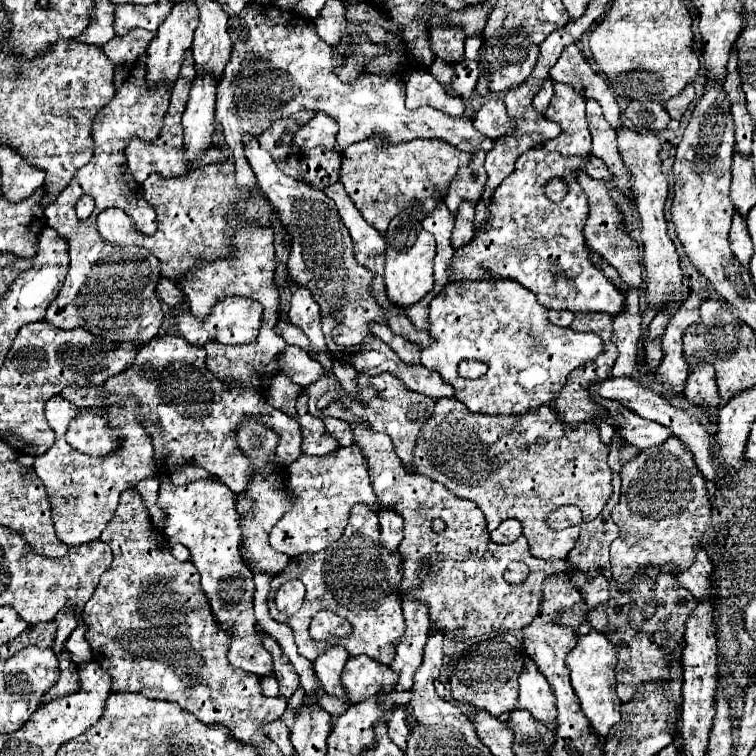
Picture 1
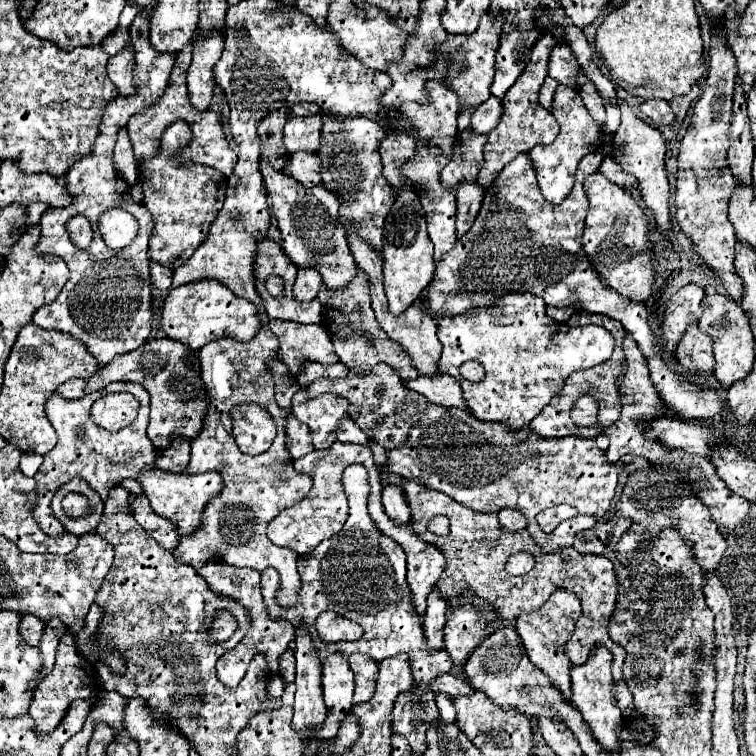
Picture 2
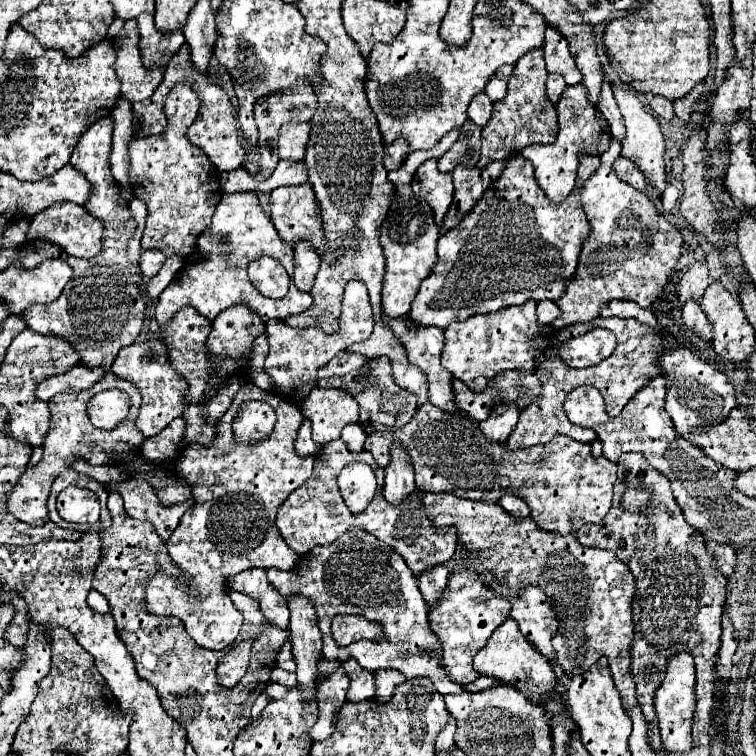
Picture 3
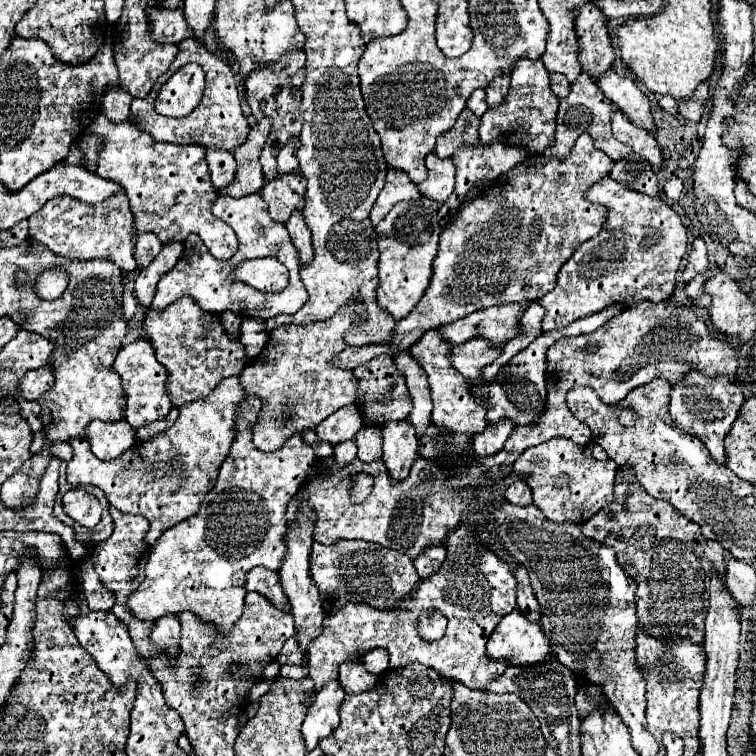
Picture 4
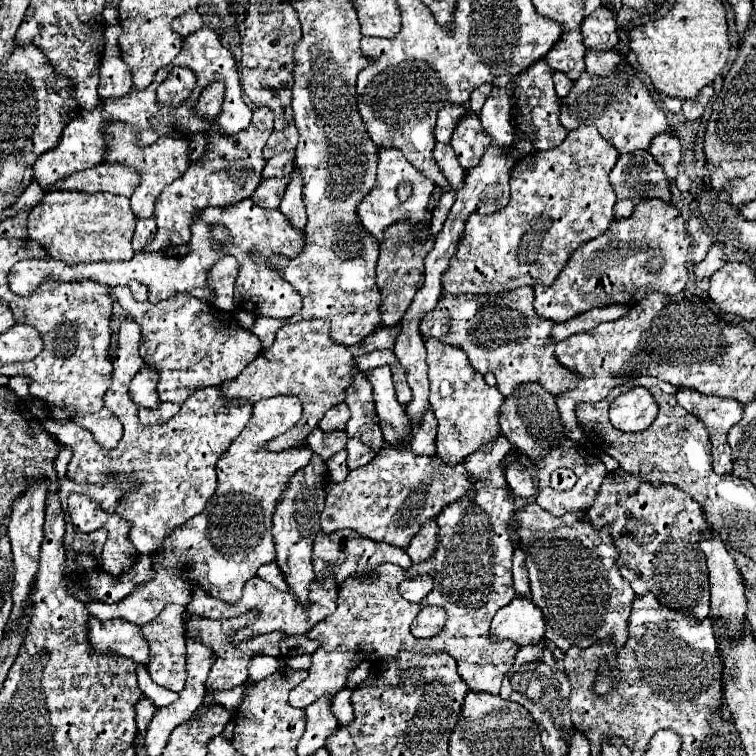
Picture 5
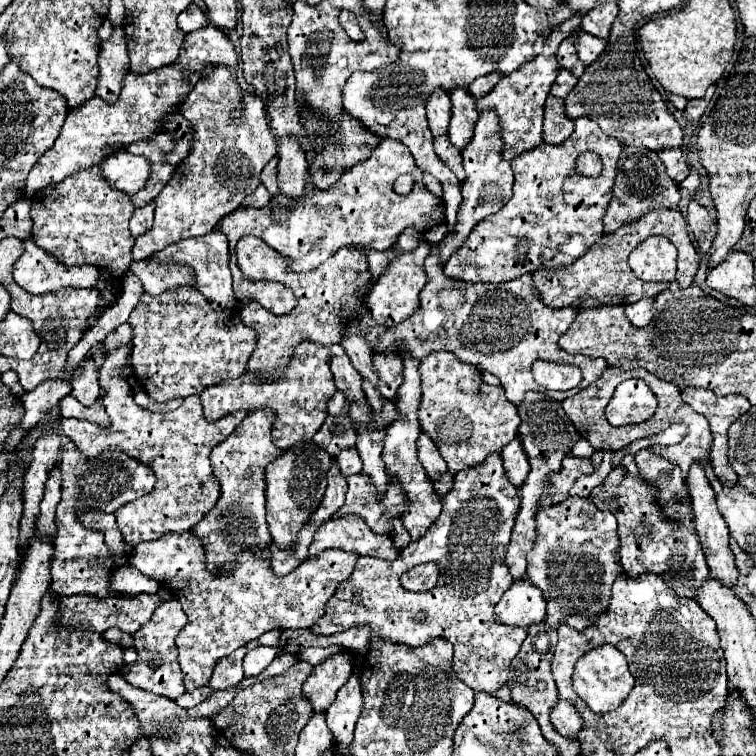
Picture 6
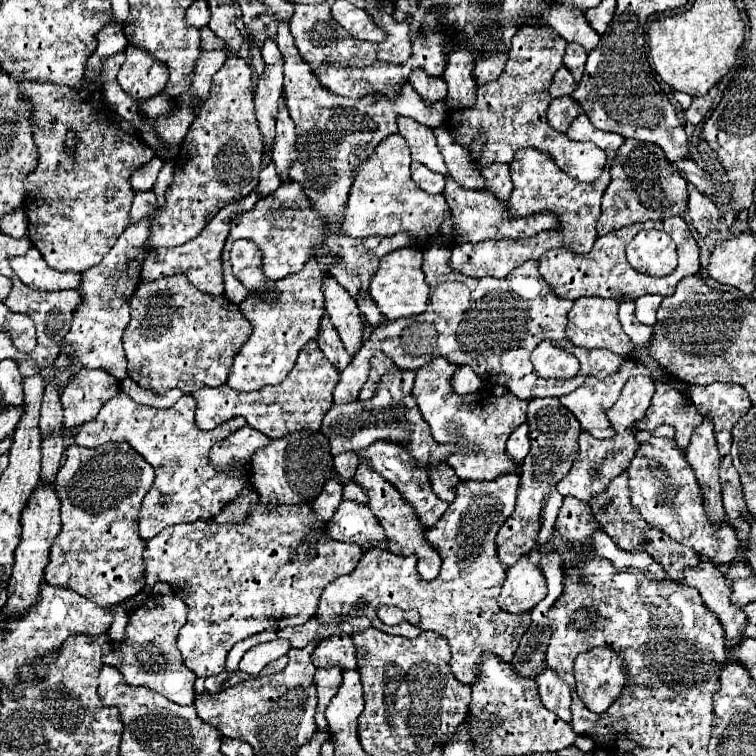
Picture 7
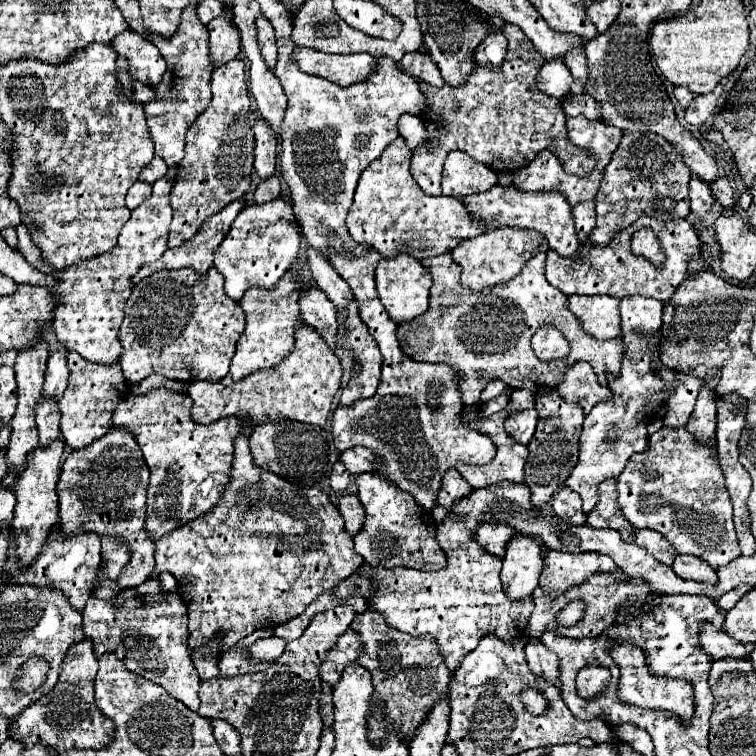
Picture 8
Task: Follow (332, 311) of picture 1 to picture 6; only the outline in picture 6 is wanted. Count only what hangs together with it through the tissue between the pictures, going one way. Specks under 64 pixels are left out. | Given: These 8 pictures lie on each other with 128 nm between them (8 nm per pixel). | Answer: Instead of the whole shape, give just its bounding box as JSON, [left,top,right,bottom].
[248,184,270,208]

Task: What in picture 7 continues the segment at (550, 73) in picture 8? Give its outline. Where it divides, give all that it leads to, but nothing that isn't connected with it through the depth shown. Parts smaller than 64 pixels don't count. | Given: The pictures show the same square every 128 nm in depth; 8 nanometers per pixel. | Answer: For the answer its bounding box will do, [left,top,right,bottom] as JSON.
[550,66,576,98]

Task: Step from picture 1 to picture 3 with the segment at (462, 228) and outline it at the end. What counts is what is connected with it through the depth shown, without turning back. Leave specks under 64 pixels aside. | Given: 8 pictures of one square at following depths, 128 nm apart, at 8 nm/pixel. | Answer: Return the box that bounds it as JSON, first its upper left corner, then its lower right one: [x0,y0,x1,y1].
[444,158,510,230]

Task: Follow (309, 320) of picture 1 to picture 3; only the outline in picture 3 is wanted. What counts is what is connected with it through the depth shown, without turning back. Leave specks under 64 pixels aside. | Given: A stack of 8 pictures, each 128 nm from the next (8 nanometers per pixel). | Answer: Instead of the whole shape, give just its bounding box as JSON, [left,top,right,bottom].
[294,240,320,292]

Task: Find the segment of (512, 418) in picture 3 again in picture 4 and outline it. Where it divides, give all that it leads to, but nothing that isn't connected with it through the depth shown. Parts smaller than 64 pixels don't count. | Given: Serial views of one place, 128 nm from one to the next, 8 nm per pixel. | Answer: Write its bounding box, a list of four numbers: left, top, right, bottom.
[472,422,512,458]

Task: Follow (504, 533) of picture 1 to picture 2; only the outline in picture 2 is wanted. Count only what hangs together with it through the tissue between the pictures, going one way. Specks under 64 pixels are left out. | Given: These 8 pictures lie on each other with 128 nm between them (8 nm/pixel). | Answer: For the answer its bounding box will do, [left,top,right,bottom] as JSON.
[498,508,526,532]

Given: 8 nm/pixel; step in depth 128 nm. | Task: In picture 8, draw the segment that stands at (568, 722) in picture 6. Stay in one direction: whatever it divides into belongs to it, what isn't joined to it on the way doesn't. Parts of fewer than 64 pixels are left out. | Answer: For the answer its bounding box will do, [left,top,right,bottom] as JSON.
[526,638,560,686]

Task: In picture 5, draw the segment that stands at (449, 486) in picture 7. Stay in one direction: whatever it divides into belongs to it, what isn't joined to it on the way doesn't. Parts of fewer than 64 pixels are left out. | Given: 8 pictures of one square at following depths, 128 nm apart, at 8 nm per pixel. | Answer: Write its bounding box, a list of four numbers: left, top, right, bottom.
[412,410,436,456]

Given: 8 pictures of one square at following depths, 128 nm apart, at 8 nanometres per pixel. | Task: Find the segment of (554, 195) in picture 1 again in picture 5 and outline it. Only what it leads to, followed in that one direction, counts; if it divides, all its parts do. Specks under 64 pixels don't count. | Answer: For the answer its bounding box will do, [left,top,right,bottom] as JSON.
[560,54,672,154]

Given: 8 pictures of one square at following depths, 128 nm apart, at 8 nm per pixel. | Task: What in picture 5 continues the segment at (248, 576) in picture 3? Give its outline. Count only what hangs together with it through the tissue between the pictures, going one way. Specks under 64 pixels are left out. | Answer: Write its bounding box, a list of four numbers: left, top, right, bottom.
[258,562,288,590]

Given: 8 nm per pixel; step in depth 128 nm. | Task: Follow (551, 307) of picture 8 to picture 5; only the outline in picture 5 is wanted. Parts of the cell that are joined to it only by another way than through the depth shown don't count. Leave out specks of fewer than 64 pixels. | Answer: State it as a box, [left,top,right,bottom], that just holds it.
[320,286,582,430]

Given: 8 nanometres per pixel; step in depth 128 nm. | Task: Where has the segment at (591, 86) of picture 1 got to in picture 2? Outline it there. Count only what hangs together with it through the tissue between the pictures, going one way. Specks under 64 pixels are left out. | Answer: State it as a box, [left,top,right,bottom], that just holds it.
[548,44,620,134]

